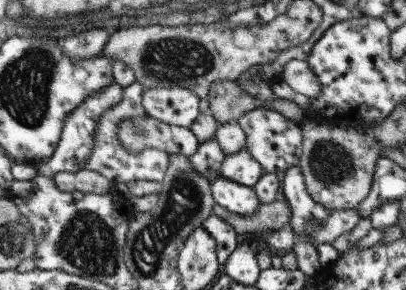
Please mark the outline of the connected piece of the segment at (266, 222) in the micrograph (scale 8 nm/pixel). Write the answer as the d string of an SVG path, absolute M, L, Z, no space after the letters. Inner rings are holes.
M275 201L269 204L258 203L258 208L251 216L241 216L225 210L213 203L212 214L230 224L238 235L245 232L259 233L260 230L277 230L290 221L290 206Z

